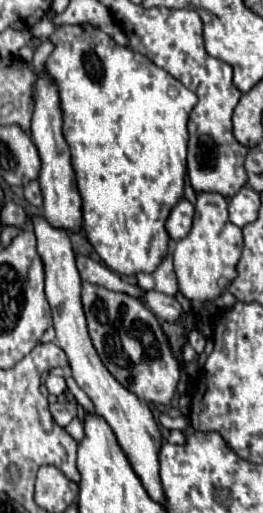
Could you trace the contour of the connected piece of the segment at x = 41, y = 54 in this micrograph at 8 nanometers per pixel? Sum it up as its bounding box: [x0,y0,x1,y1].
[32,39,54,75]

